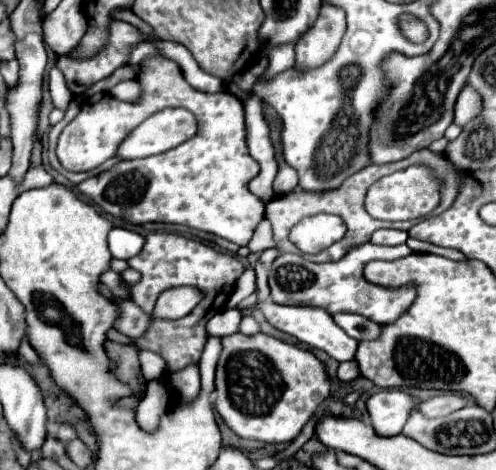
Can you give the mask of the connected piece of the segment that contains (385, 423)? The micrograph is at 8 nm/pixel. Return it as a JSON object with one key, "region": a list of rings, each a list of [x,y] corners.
{"region":[[[382,390],[366,402],[372,426],[380,436],[396,436],[402,432],[408,414],[420,406],[420,398],[402,390]]]}

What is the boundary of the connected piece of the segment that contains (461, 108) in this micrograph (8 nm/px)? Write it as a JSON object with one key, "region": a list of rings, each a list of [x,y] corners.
{"region":[[[464,86],[456,100],[456,110],[454,110],[454,122],[464,126],[468,120],[472,120],[480,112],[480,96],[470,88]]]}

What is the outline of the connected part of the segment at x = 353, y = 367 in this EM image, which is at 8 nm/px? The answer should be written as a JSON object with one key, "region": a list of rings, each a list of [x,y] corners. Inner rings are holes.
{"region":[[[356,360],[342,362],[342,364],[340,364],[340,368],[338,368],[338,380],[340,380],[340,382],[352,382],[352,380],[356,380],[358,376],[360,376],[360,372],[358,372]]]}

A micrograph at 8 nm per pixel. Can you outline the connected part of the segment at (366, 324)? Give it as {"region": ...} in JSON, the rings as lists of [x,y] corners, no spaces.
{"region":[[[334,314],[332,318],[354,340],[376,340],[382,334],[382,324],[360,318],[360,314]]]}

